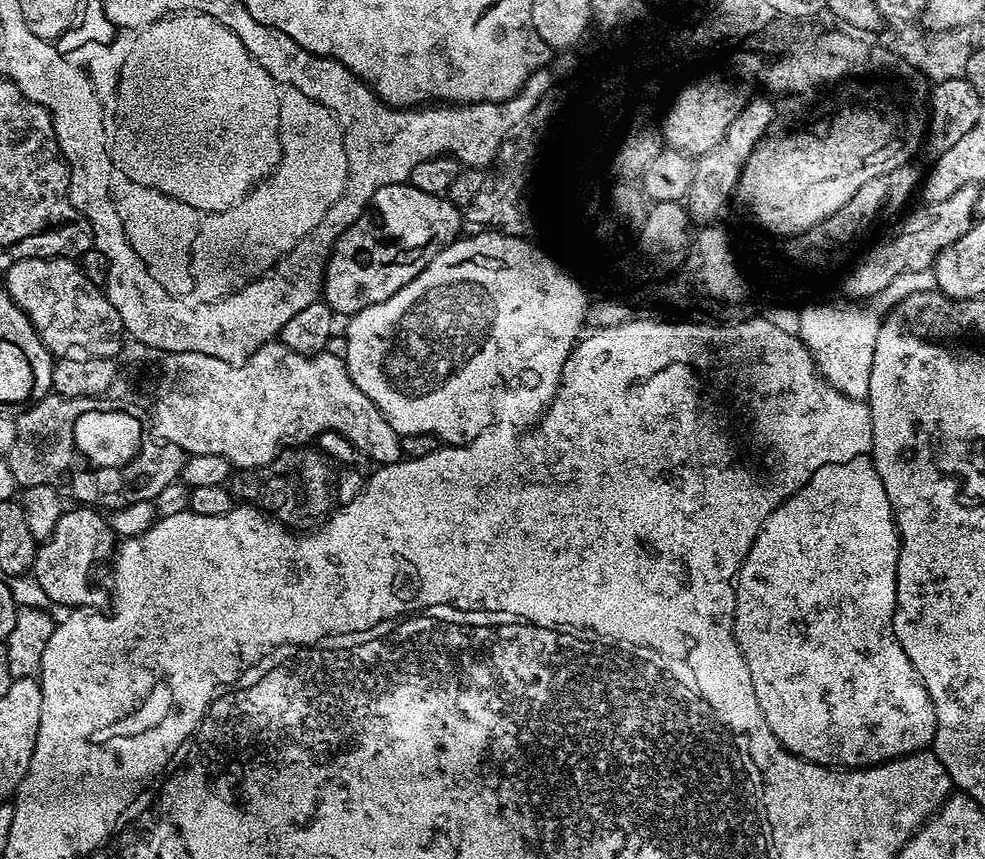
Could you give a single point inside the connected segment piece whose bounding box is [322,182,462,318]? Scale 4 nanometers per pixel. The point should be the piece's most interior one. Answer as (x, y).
(372, 259)

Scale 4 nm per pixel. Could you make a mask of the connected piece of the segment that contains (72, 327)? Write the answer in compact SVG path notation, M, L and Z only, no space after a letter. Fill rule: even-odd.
M30 258L10 265L3 273L10 299L30 318L40 341L53 357L96 354L103 344L121 335L122 325L118 310L108 301L107 291L90 282L72 258Z

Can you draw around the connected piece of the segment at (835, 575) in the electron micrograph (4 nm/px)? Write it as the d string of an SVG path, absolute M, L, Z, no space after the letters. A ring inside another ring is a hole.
M871 455L859 456L850 462L838 462L830 466L822 466L812 475L810 482L802 486L789 500L783 500L773 512L762 522L746 558L742 562L740 572L736 576L736 613L732 623L732 633L740 647L742 658L746 662L746 670L750 670L750 682L754 682L754 698L758 698L758 706L762 710L762 718L766 718L766 726L778 738L778 742L787 752L794 753L795 756L801 756L803 760L809 760L815 764L825 766L835 766L841 770L851 770L854 768L871 768L873 764L887 764L889 760L896 760L900 756L910 756L913 752L923 752L935 741L936 738L936 715L934 714L934 702L910 658L906 658L906 650L898 642L898 638L892 629L892 619L896 613L896 575L898 574L898 558L900 557L900 532L896 529L896 519L890 506L890 498L886 498L886 486L882 486L882 478L878 478L878 470L874 466Z

